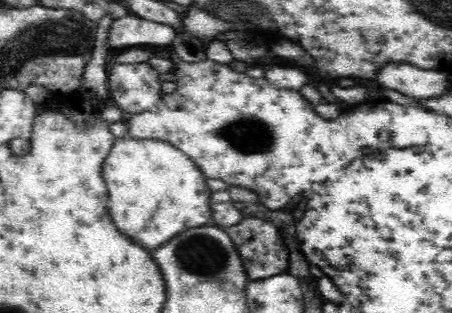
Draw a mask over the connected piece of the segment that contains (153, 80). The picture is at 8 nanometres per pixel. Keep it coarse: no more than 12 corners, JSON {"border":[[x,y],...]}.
{"border":[[147,62],[109,70],[112,104],[130,114],[163,98]]}

